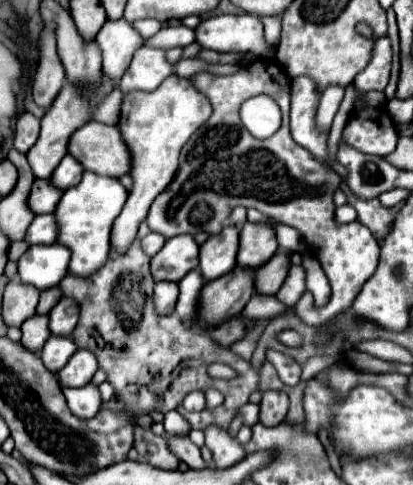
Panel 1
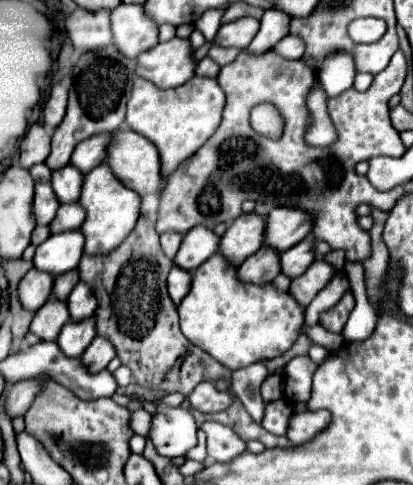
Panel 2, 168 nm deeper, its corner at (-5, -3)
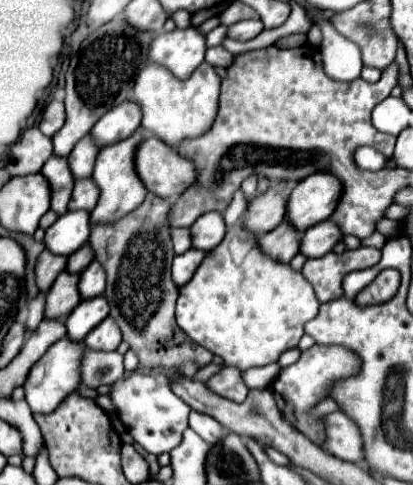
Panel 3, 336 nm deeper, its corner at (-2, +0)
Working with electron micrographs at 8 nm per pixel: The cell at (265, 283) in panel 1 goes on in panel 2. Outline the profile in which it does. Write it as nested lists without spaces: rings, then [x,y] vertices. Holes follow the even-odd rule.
[[[306,238],[292,246],[290,250],[280,254],[280,264],[282,264],[282,274],[286,274],[290,280],[298,278],[306,272],[306,268],[314,260],[314,250],[312,250],[312,240]]]

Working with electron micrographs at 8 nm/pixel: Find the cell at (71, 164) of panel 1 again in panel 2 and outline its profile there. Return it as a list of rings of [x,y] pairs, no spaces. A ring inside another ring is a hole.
[[[98,134],[98,136],[92,136],[90,140],[84,140],[82,144],[76,146],[70,158],[70,164],[78,168],[82,174],[88,174],[92,168],[102,164],[108,142],[110,142],[110,134]]]

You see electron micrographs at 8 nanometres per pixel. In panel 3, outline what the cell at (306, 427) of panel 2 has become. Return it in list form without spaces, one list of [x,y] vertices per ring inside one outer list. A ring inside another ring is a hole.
[[[345,413],[325,415],[325,429],[327,429],[325,449],[331,455],[351,463],[361,463],[365,459],[359,427]]]

